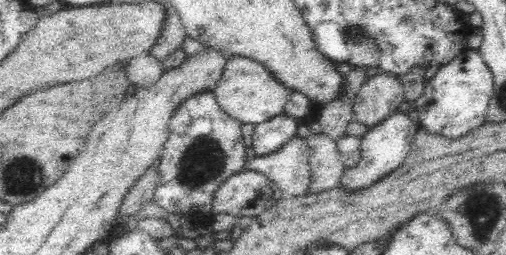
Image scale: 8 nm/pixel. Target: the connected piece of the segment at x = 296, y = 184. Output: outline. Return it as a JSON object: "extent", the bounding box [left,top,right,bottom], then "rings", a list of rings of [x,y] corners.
{"extent":[244,136,312,199],"rings":[[[295,136],[275,152],[255,156],[250,159],[247,158],[244,169],[255,170],[255,172],[265,175],[265,177],[271,180],[273,185],[282,192],[282,196],[287,199],[303,196],[308,193],[307,190],[309,190],[312,180],[310,174],[309,151],[308,140],[303,137]]]}

